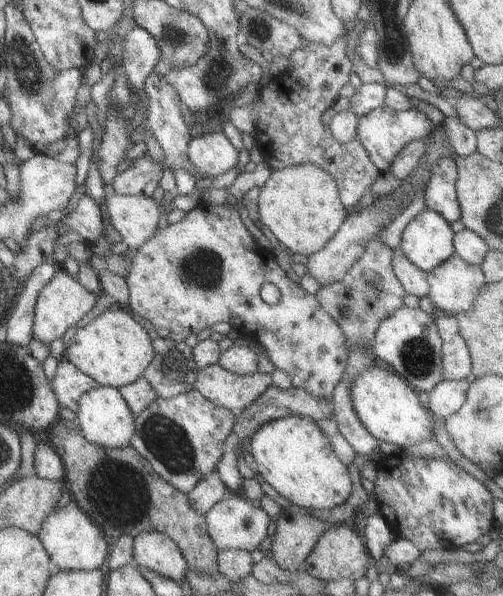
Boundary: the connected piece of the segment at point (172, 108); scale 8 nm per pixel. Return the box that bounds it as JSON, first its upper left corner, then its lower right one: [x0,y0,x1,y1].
[143,72,195,195]

